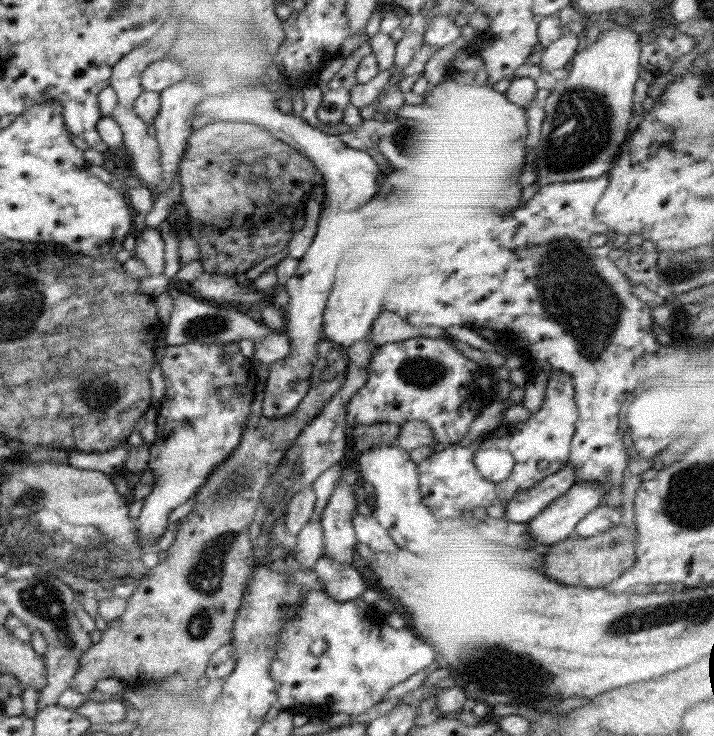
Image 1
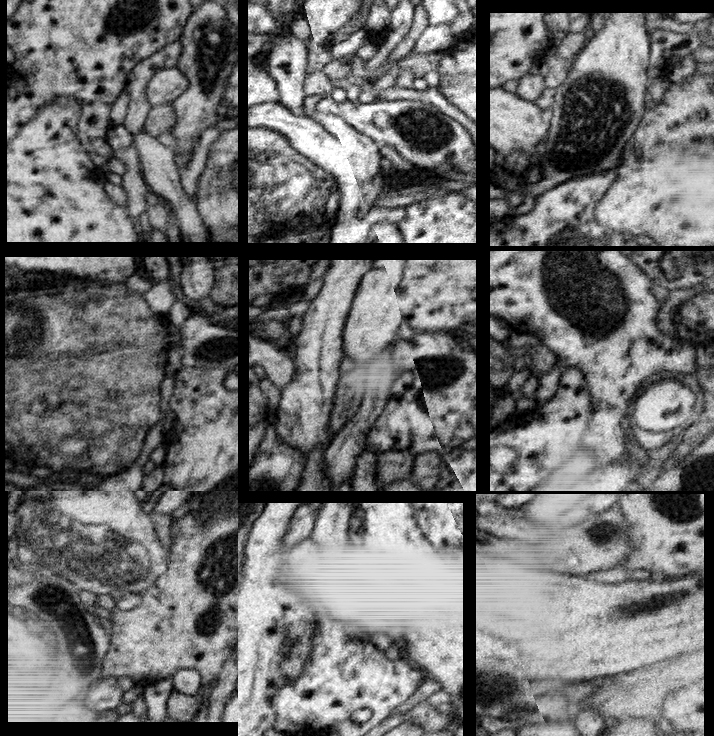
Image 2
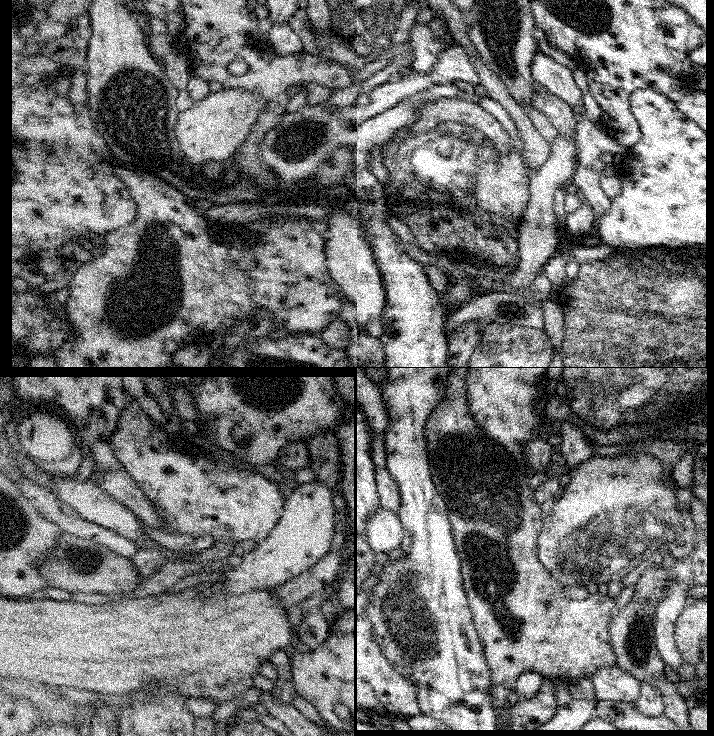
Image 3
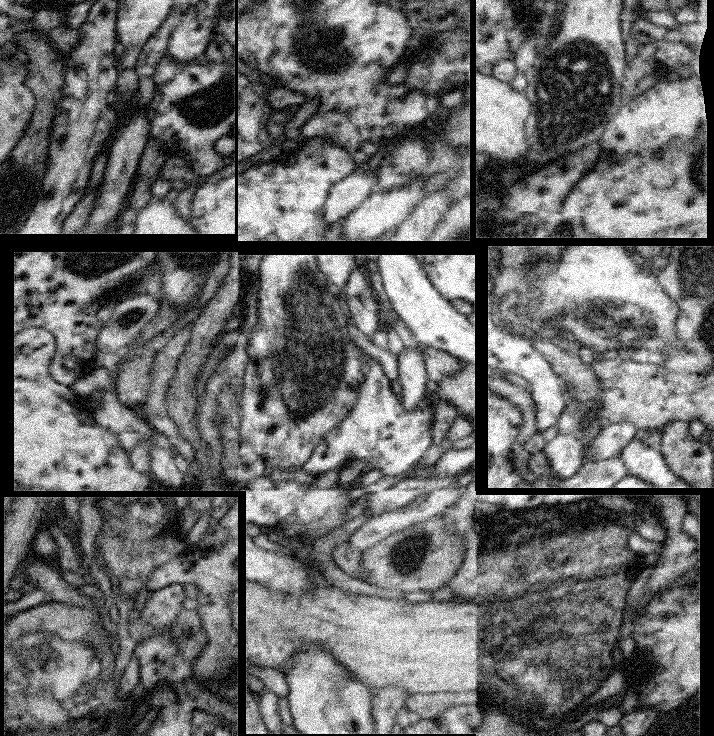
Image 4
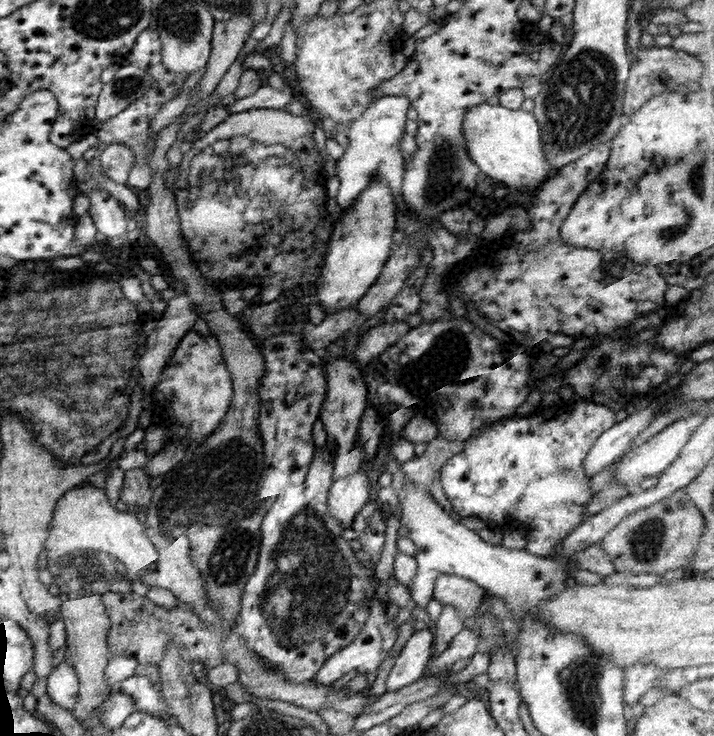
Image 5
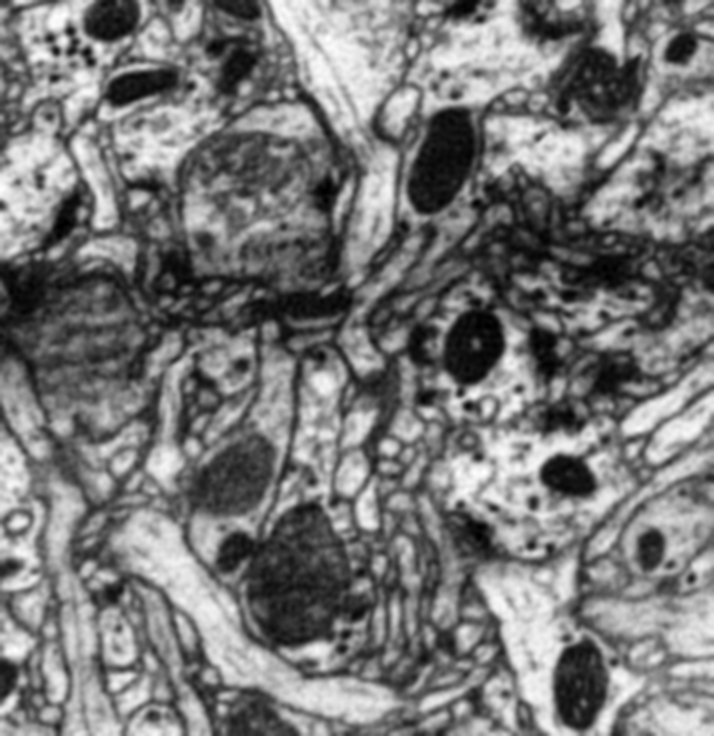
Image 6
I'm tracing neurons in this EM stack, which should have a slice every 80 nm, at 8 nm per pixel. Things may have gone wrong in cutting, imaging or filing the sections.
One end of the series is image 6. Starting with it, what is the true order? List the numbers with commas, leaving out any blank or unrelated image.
6, 5, 4, 3, 2, 1

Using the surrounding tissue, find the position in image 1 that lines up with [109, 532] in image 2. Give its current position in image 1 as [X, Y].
[97, 533]

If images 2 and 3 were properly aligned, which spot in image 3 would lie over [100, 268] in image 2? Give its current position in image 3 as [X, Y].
[630, 239]

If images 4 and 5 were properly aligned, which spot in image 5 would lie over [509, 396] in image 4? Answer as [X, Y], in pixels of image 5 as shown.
[20, 628]

